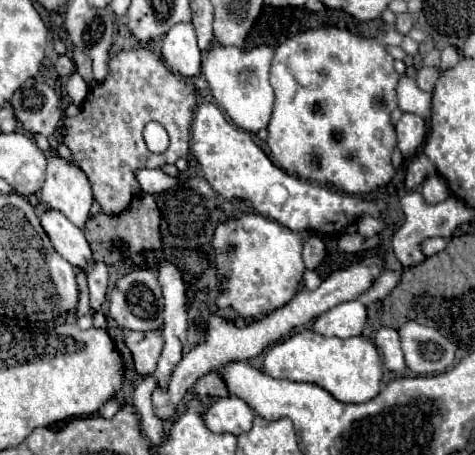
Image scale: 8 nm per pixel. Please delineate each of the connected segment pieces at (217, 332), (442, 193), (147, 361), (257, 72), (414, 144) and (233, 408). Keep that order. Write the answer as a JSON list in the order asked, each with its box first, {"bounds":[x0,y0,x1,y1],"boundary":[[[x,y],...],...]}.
[{"bounds":[152,257,382,421],"boundary":[[[372,257],[372,259],[366,259],[364,263],[356,263],[356,265],[350,265],[346,269],[340,269],[340,271],[332,273],[328,279],[324,279],[322,285],[316,291],[302,289],[284,307],[264,315],[262,319],[250,323],[248,327],[236,327],[236,325],[228,323],[226,319],[218,317],[218,315],[210,315],[208,317],[208,333],[206,333],[204,343],[200,343],[196,349],[192,349],[188,355],[182,357],[182,361],[174,367],[174,373],[170,375],[170,381],[168,381],[166,389],[156,383],[156,389],[152,393],[152,405],[154,405],[156,417],[160,417],[162,421],[172,419],[176,415],[178,407],[180,407],[180,401],[182,401],[184,393],[194,385],[194,381],[198,377],[218,369],[226,361],[246,361],[246,359],[252,359],[252,357],[260,355],[268,345],[276,343],[290,329],[308,323],[310,319],[326,313],[332,307],[336,307],[338,303],[358,299],[364,291],[370,289],[372,281],[380,275],[380,269],[382,269],[382,259],[380,257]]]},{"bounds":[422,175,450,205],"boundary":[[[434,175],[434,177],[428,177],[422,185],[422,197],[426,203],[434,205],[434,203],[440,203],[444,199],[450,197],[450,191],[446,187],[446,181],[440,177],[440,175]]]},{"bounds":[122,329,162,375],"boundary":[[[122,329],[124,343],[132,353],[136,375],[152,375],[162,351],[162,333],[160,331],[130,331]]]},{"bounds":[202,43,274,133],"boundary":[[[212,43],[212,47],[204,53],[202,73],[208,81],[208,87],[220,107],[224,107],[226,115],[240,127],[250,133],[268,127],[272,107],[274,107],[274,91],[270,87],[270,63],[272,63],[272,47],[258,45],[252,49],[244,47],[224,47]]]},{"bounds":[396,113,426,157],"boundary":[[[402,113],[402,119],[396,125],[396,135],[398,135],[398,149],[402,151],[402,155],[404,157],[414,155],[426,135],[424,119],[414,113]]]},{"bounds":[204,397,254,435],"boundary":[[[220,397],[204,411],[204,421],[214,433],[240,435],[250,431],[254,411],[238,397]]]}]

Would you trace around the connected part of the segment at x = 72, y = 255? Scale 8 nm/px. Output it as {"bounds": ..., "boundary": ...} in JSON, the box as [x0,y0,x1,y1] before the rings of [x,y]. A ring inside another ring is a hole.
{"bounds":[40,209,92,269],"boundary":[[[48,209],[40,215],[40,223],[46,235],[50,237],[52,247],[66,261],[70,261],[74,267],[80,267],[80,269],[86,269],[92,263],[92,251],[82,229],[70,223],[62,213]]]}

